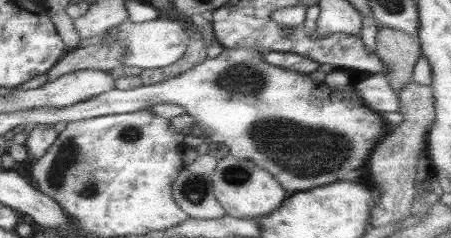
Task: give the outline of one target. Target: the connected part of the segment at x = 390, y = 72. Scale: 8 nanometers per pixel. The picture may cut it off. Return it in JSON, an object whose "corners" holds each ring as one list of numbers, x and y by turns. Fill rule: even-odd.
{"corners":[[386,26,377,27,374,54,385,65,384,76,396,93,405,83,412,81,412,68,420,56,419,47,417,34,408,35]]}

